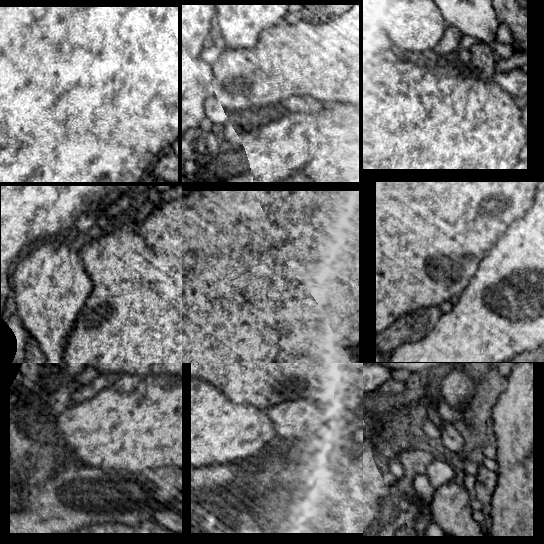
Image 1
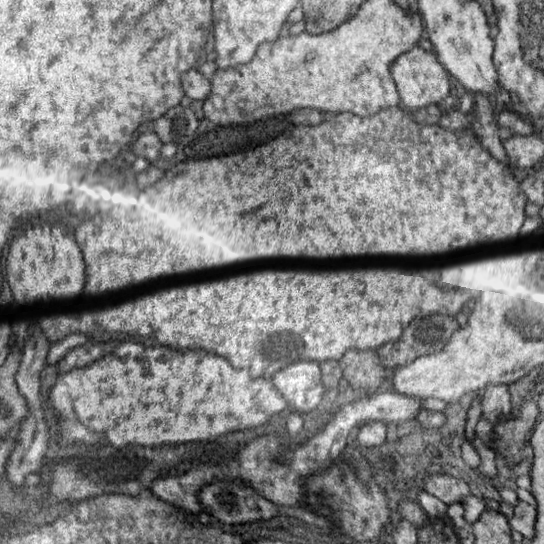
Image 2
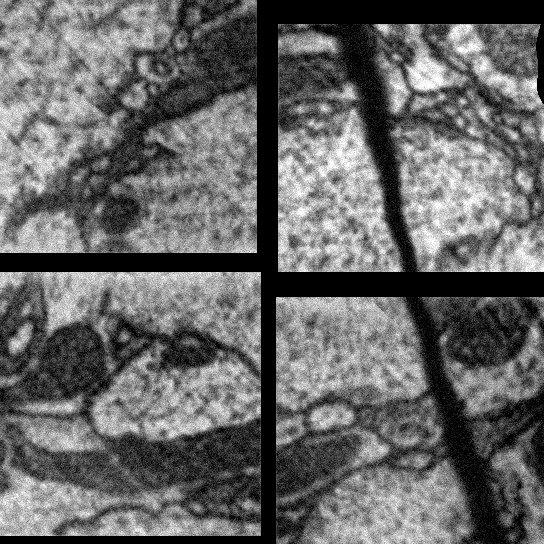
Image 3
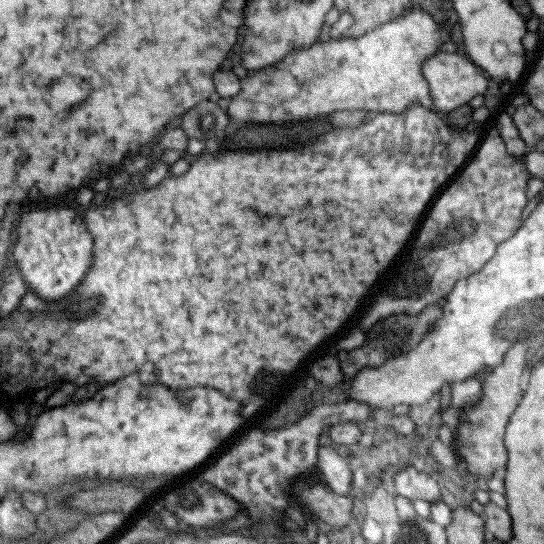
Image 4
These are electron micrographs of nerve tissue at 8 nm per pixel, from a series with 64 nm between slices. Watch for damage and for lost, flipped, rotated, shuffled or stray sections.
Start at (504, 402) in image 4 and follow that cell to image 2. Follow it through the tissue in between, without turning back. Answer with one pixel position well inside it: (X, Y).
(509, 437)

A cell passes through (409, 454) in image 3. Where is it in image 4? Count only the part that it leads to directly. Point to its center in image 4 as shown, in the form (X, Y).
(346, 434)

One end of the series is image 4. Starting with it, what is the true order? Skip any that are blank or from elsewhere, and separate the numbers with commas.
4, 2, 1, 3

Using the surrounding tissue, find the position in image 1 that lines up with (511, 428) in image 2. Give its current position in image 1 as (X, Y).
(474, 400)

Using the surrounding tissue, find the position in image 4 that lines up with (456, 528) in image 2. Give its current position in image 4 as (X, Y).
(427, 527)

